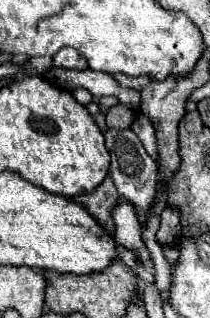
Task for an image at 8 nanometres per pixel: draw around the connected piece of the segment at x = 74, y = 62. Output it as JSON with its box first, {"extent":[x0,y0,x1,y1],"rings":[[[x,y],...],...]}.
{"extent":[54,48,88,70],"rings":[[[62,48],[54,54],[54,66],[58,68],[74,68],[74,70],[86,70],[88,64],[84,62],[84,56],[78,54],[76,48]]]}

